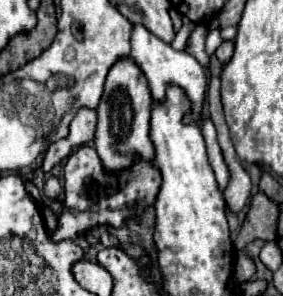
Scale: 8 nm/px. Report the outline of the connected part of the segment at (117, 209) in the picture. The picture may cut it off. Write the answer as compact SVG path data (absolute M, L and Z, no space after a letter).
M82 146L68 156L68 162L64 166L64 186L64 212L58 218L58 230L52 234L54 240L76 238L80 232L86 232L96 224L122 226L128 216L142 212L146 206L156 202L156 194L160 188L160 172L154 168L152 162L140 160L130 170L110 174L102 168L96 150L90 146Z

